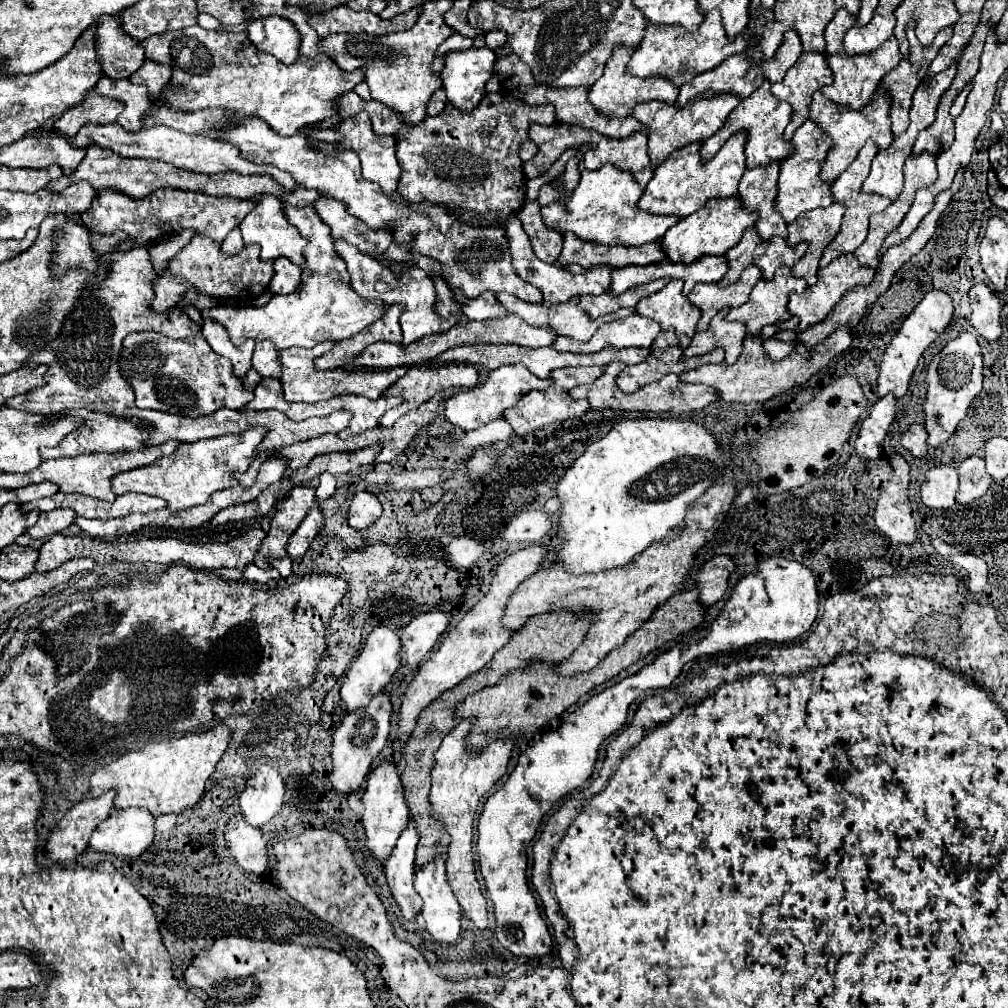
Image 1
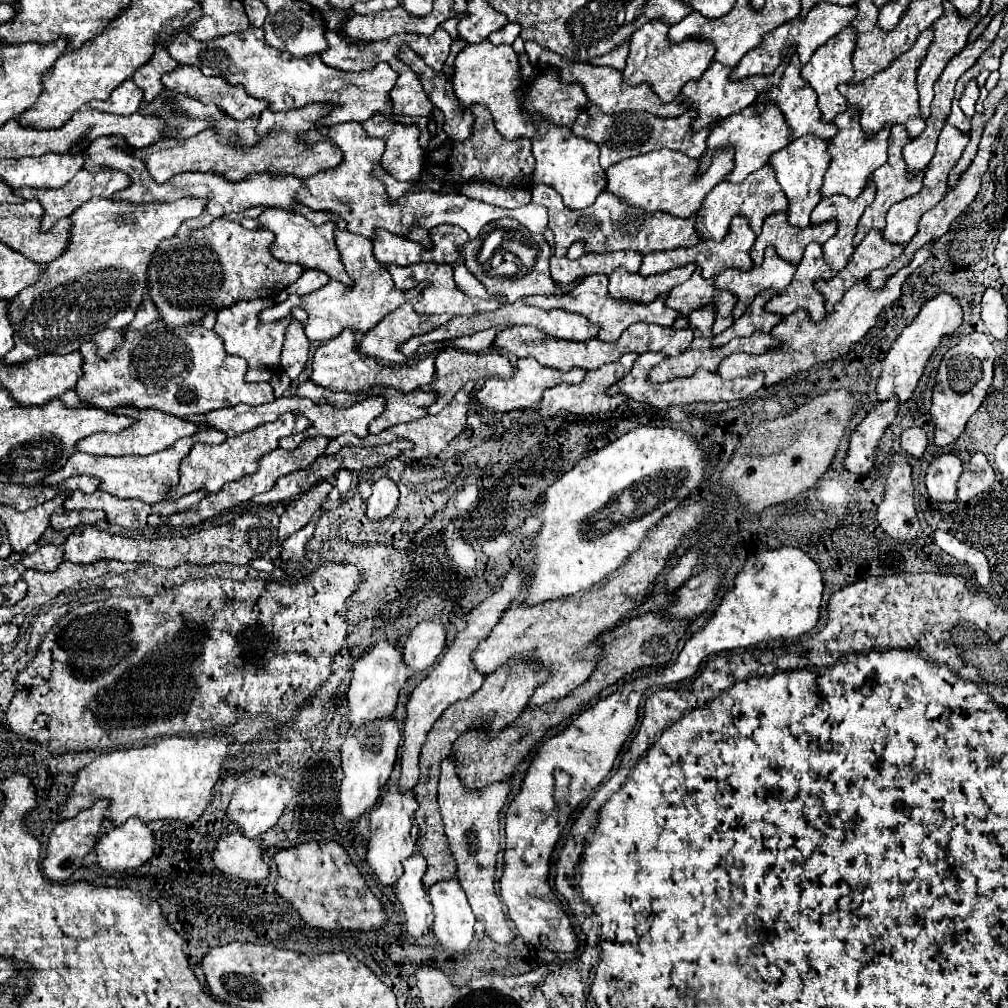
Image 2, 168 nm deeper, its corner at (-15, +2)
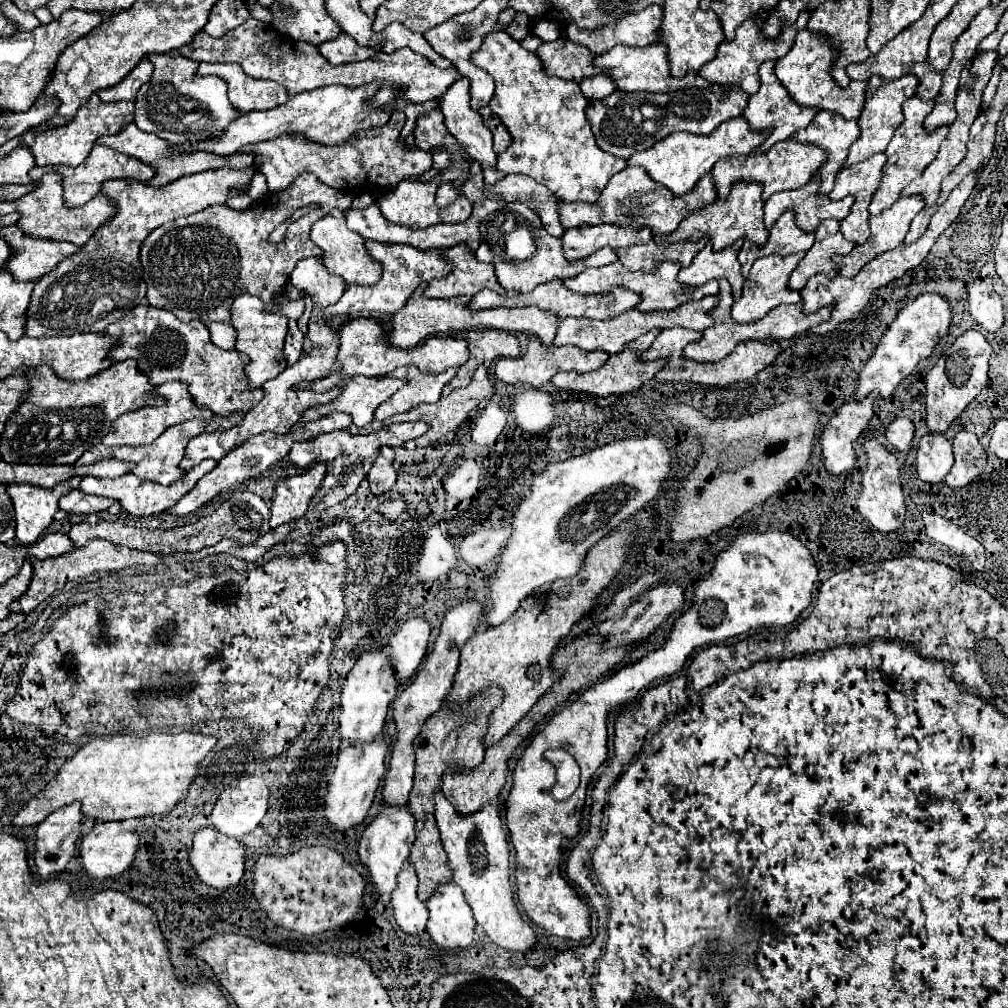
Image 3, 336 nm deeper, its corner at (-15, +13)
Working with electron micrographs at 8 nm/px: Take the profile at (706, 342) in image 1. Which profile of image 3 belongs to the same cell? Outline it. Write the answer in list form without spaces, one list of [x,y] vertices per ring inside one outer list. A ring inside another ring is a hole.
[[[795,253],[795,255],[787,255],[787,257],[779,257],[779,255],[771,255],[771,257],[763,257],[759,261],[753,263],[753,269],[749,273],[749,281],[745,281],[743,285],[743,297],[733,303],[731,307],[731,319],[737,323],[753,323],[761,317],[765,317],[773,307],[781,305],[781,303],[799,303],[801,297],[797,291],[787,289],[787,281],[791,271],[797,267],[799,259],[805,253]]]

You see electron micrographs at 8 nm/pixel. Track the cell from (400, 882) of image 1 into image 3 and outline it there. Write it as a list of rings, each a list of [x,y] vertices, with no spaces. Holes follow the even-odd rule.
[[[407,861],[397,875],[397,887],[391,897],[391,905],[395,909],[397,925],[409,933],[419,935],[427,925],[427,907],[417,899],[417,873],[415,867]]]

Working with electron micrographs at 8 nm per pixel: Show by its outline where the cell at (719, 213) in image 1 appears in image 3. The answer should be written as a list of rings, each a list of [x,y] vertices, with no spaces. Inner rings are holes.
[[[785,139],[775,143],[769,151],[759,153],[759,155],[747,155],[747,157],[731,157],[715,163],[715,169],[711,171],[713,183],[717,189],[717,199],[725,201],[731,187],[737,181],[755,181],[763,189],[763,201],[767,201],[773,193],[779,191],[791,191],[791,189],[801,189],[811,181],[811,175],[817,171],[817,167],[825,161],[823,149],[811,147],[811,145],[801,145],[795,139]]]

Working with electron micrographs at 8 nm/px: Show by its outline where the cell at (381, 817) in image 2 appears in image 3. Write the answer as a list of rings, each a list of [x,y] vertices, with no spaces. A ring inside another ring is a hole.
[[[383,805],[383,811],[365,827],[363,837],[359,841],[359,859],[369,867],[379,893],[391,893],[397,885],[397,873],[401,871],[403,863],[409,859],[411,845],[415,841],[413,829],[413,815],[407,805]]]

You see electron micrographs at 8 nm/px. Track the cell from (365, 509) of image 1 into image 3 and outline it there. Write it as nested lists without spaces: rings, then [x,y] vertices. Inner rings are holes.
[[[381,447],[381,453],[377,455],[371,471],[367,473],[369,489],[373,495],[381,495],[389,491],[397,481],[397,471],[393,467],[393,449]]]

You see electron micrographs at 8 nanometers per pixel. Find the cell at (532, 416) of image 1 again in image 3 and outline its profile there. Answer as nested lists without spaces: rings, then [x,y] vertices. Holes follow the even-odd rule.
[[[651,329],[649,333],[645,333],[643,337],[637,337],[635,341],[627,343],[623,347],[621,353],[617,355],[609,355],[607,363],[595,371],[589,371],[589,373],[575,373],[575,371],[561,371],[557,373],[551,383],[557,387],[557,389],[567,389],[567,391],[579,391],[579,393],[589,393],[589,395],[597,395],[597,397],[609,397],[609,395],[621,395],[621,393],[629,393],[629,391],[637,391],[645,381],[653,379],[653,375],[665,365],[665,361],[649,361],[649,363],[643,363],[639,361],[639,355],[653,343],[653,339],[657,337],[659,329]]]

